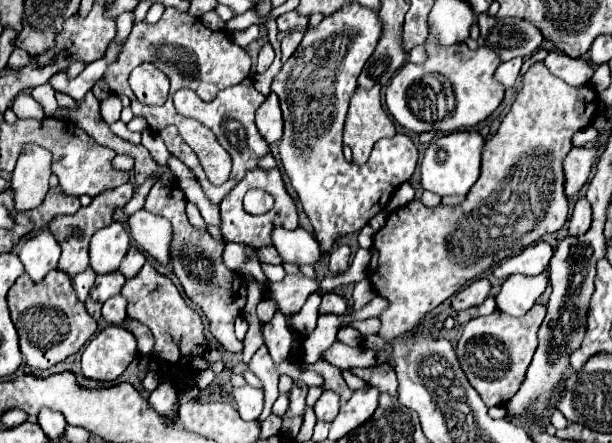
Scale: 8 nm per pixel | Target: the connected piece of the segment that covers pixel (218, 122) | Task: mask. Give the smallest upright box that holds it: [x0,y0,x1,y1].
[174,77,270,204]

